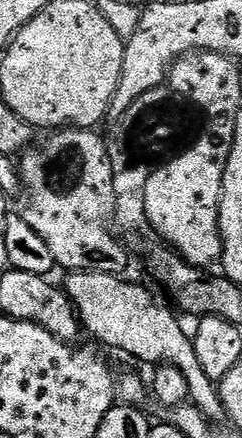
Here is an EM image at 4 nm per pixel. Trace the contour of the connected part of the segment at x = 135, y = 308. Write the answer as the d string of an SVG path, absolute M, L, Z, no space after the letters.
M70 273L66 278L69 279L63 282L63 289L84 329L86 326L103 345L113 350L126 350L141 362L173 366L183 372L187 379L189 402L197 406L207 420L226 417L218 383L212 382L207 372L203 372L203 364L199 364L199 356L195 356L190 331L181 327L182 319L172 309L169 311L160 306L143 287L124 282L126 279L116 274Z

